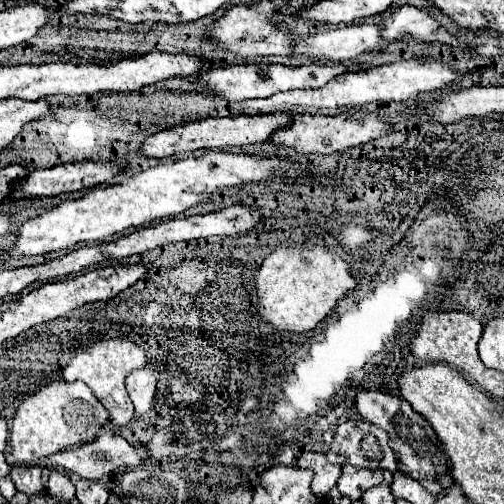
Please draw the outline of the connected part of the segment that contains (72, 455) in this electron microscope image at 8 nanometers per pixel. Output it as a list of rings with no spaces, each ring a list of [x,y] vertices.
[[[105,433],[77,449],[59,451],[49,457],[51,467],[63,467],[81,479],[101,479],[125,467],[137,467],[141,457],[137,449],[121,435]]]

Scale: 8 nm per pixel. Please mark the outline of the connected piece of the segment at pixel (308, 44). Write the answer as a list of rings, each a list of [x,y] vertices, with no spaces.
[[[353,23],[353,25],[345,25],[345,27],[339,27],[339,29],[333,29],[333,31],[323,31],[323,33],[315,33],[315,35],[309,35],[309,37],[297,37],[297,49],[295,49],[295,57],[307,57],[307,59],[313,59],[313,61],[333,61],[333,63],[339,63],[339,61],[351,61],[351,59],[355,59],[355,57],[359,57],[359,55],[363,55],[363,53],[367,53],[367,51],[377,51],[377,49],[387,49],[389,47],[389,43],[393,43],[393,41],[389,41],[389,39],[383,39],[381,37],[381,33],[383,33],[383,29],[379,27],[379,25],[367,25],[367,23]]]

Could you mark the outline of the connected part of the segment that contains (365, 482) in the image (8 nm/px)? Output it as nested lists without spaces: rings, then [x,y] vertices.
[[[345,465],[343,473],[337,481],[337,487],[341,491],[341,495],[355,499],[361,499],[361,495],[373,487],[379,485],[383,481],[383,469],[363,469],[363,467],[353,467],[353,465]]]

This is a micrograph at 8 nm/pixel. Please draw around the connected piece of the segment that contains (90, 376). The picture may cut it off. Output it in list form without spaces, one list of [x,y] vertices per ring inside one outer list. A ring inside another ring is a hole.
[[[115,337],[115,341],[97,341],[83,349],[83,353],[75,353],[75,357],[69,361],[67,369],[63,369],[65,381],[77,381],[81,379],[87,383],[95,395],[103,401],[103,405],[111,413],[111,423],[115,425],[127,425],[133,419],[133,405],[125,391],[125,377],[129,371],[139,369],[147,365],[145,351],[139,349],[137,343],[133,343],[127,337]]]

